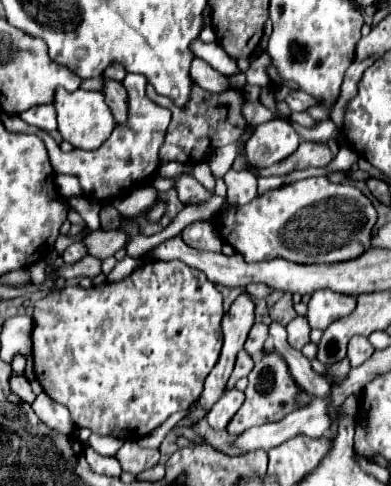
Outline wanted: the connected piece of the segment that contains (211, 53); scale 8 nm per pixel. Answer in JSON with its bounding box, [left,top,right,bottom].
[191,39,239,77]

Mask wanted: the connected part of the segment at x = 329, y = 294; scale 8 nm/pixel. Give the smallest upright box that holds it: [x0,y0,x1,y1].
[307,289,357,329]

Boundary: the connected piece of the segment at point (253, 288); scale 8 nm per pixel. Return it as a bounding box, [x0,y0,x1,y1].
[245,283,272,298]

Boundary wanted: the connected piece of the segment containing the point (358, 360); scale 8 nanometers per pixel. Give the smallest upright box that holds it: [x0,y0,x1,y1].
[347,335,373,367]

